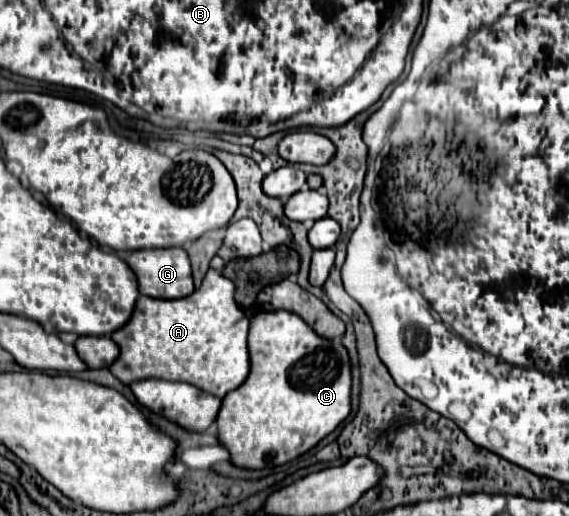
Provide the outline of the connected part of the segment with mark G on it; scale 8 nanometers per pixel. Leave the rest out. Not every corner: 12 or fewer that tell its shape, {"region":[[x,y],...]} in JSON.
{"region":[[184,248],[136,250],[128,266],[140,294],[186,298],[194,292]]}

